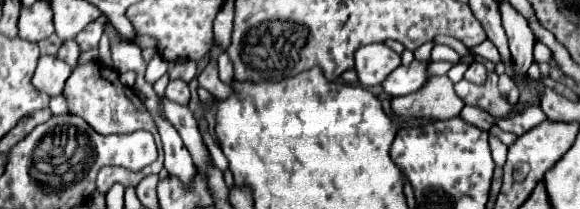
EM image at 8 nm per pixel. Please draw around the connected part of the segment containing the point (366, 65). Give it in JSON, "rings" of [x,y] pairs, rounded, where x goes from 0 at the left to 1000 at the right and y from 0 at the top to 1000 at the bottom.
{"rings":[[[662,206],[628,215],[614,254],[614,349],[628,416],[659,407],[666,368],[690,311],[690,263]]]}

